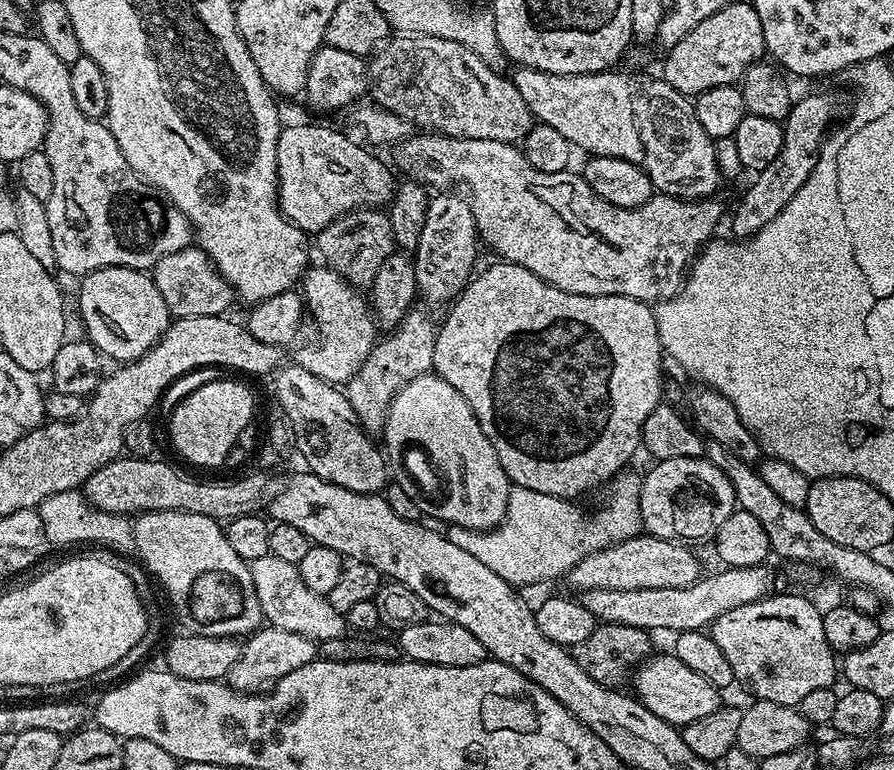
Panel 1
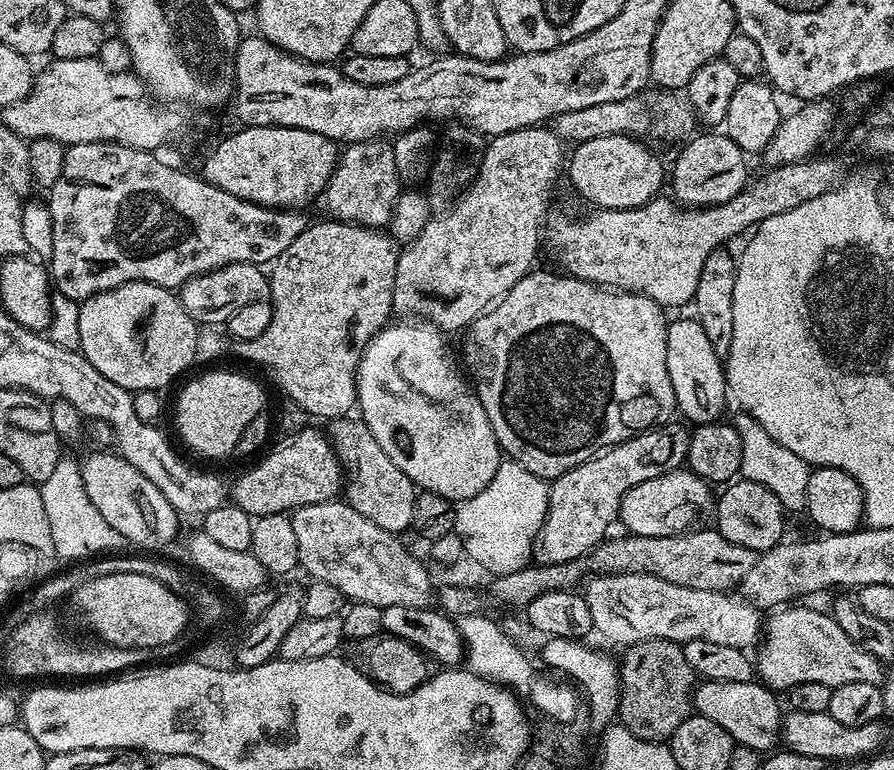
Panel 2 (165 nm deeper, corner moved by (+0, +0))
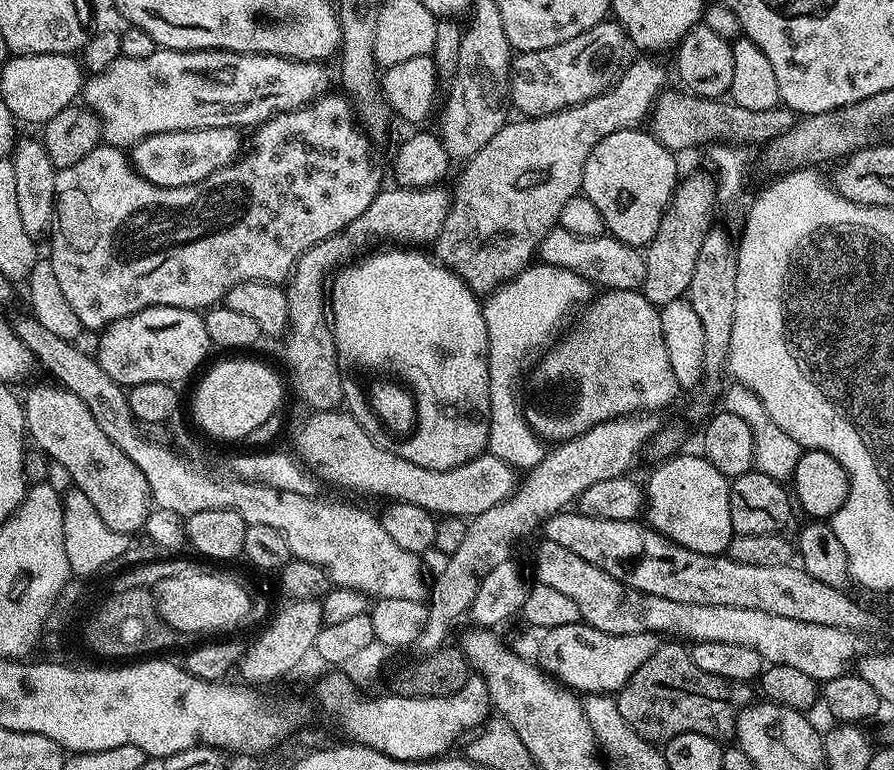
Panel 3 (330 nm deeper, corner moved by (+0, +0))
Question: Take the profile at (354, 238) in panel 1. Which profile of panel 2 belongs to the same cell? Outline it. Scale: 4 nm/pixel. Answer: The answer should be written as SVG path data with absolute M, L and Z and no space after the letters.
M377 138L347 145L339 153L334 174L322 193L322 201L333 219L367 228L382 228L392 216L394 202L401 191L402 181L398 166L394 166L392 145L387 139Z

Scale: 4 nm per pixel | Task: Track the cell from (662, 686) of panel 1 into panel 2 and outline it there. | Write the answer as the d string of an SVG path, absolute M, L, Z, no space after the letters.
M701 679L692 693L692 706L697 716L710 718L718 722L726 734L742 746L750 746L755 752L767 754L777 747L780 734L782 711L776 701L777 693L773 689L757 682L718 682Z

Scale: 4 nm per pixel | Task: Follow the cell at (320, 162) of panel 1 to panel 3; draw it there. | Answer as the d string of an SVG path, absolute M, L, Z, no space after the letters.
M207 128L154 134L131 145L130 159L140 176L154 182L154 186L177 188L200 184L206 178L210 178L210 174L222 170L228 164L237 163L242 152L240 136L241 133L235 128Z

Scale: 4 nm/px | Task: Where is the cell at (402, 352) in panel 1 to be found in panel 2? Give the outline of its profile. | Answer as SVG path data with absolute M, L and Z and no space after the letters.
M551 127L519 128L491 137L483 149L480 167L476 169L476 177L471 184L447 208L433 215L426 222L426 230L422 230L422 234L418 234L418 238L414 238L414 242L397 255L393 313L401 312L404 318L427 320L448 334L467 329L527 272L533 271L536 251L540 244L542 248L544 215L552 200L552 187L559 176L561 179L565 168L565 141L559 140Z

